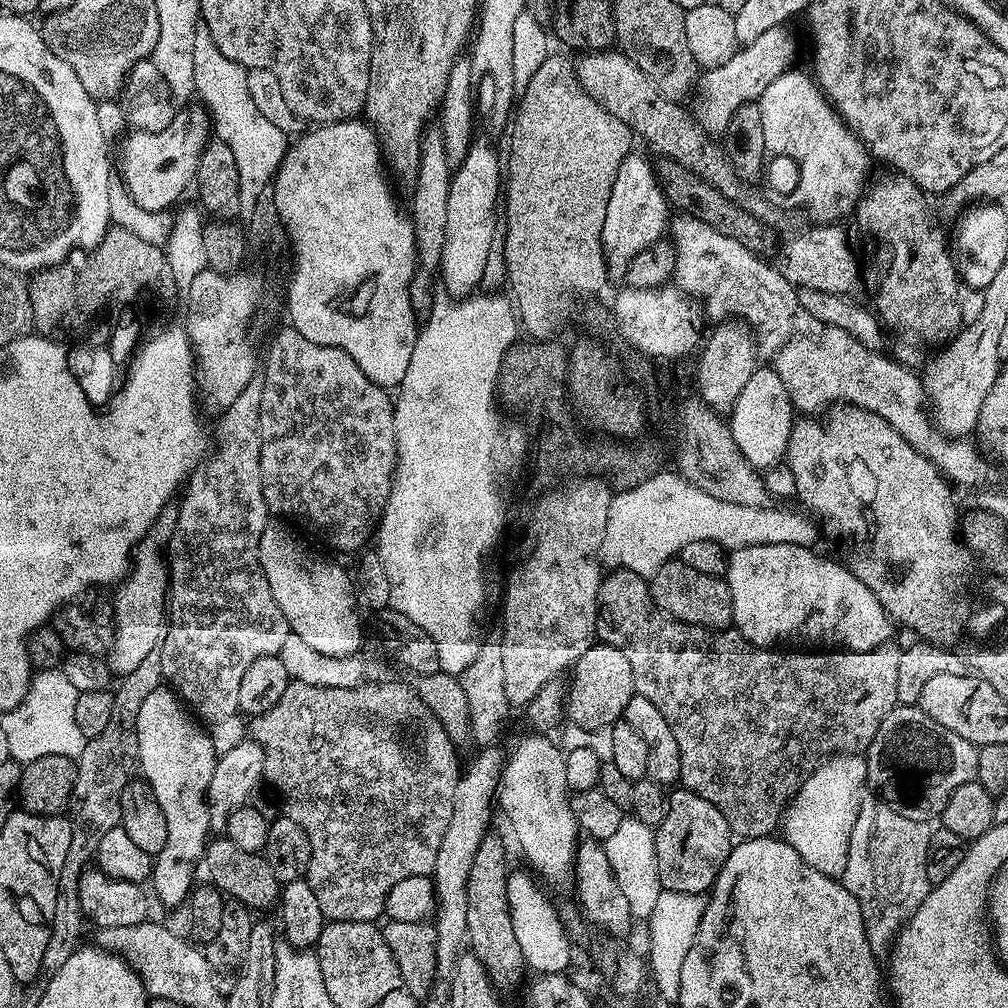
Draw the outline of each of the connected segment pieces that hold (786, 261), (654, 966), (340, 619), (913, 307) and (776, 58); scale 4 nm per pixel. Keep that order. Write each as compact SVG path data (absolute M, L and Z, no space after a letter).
M820 222L816 228L808 228L797 236L792 236L780 248L774 259L775 267L794 286L818 288L827 292L837 292L840 296L851 297L860 288L860 264L848 245L848 236L836 222Z
M661 891L655 903L652 916L646 920L648 936L652 939L652 948L656 951L656 961L650 964L650 980L659 995L669 1002L679 1001L680 971L682 958L698 934L698 922L704 913L705 897L700 894L682 894L681 892Z
M270 518L259 538L259 561L263 573L270 583L271 593L278 602L279 609L286 618L291 635L302 638L302 642L314 646L320 654L327 656L355 656L361 650L360 643L364 640L364 632L360 629L360 616L356 613L356 596L352 593L352 584L348 576L332 560L323 560L315 556L294 533L285 525L283 519Z
M891 175L884 176L881 180L873 179L854 209L857 222L874 239L881 240L888 247L888 269L876 288L875 311L885 325L893 324L896 328L905 328L924 340L951 341L966 323L964 308L960 305L962 277L958 265L950 251L949 241L948 244L944 241L943 230L936 228L932 208L928 205L929 197L908 176Z
M781 26L766 30L766 34L761 34L754 42L737 47L730 62L709 68L699 77L694 118L704 127L705 132L727 133L730 118L734 118L738 106L759 101L762 90L766 90L766 86L774 82L774 78L793 67L796 40L786 29L787 27Z

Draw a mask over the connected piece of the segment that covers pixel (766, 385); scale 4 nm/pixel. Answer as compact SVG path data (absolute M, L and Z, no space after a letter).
M767 366L757 367L748 379L740 397L730 409L730 427L742 454L758 469L777 463L788 451L788 439L794 423L792 399L788 397L782 378Z

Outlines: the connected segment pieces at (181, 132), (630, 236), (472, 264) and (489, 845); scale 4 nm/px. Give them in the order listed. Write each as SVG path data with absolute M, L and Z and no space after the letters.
M203 105L179 109L164 130L130 132L120 148L120 175L130 198L142 209L167 211L193 183L198 160L211 134L211 117Z
M639 150L629 152L614 178L614 190L610 190L610 206L606 206L606 222L602 222L602 246L609 277L627 277L628 264L634 254L640 254L646 246L661 239L670 224L668 208L670 201L664 194L654 164Z
M473 139L466 150L466 158L455 165L450 182L450 198L446 202L446 238L442 242L442 258L438 274L444 278L444 288L451 297L463 298L469 295L484 279L487 258L491 244L498 236L498 209L502 204L502 156L495 152L486 141Z
M494 834L484 835L482 842L478 846L478 852L474 854L474 862L470 866L470 878L466 882L466 926L468 927L468 944L471 953L479 959L488 974L493 986L497 989L512 988L518 985L524 972L527 973L528 967L525 962L525 956L522 954L522 948L518 943L518 938L514 933L514 922L510 914L508 905L508 878L510 869L508 869L508 852L504 849L504 840Z

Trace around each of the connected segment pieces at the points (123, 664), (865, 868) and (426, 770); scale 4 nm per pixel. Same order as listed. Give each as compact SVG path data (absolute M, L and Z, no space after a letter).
M169 506L152 523L144 539L134 549L134 567L120 581L116 592L116 640L107 653L106 661L117 677L130 674L146 654L157 651L166 631L166 609L170 599L170 568L166 563L166 545L176 525L176 508Z
M877 803L877 808L861 811L858 822L850 834L850 850L846 858L846 870L842 883L858 902L862 910L862 918L866 926L866 938L870 942L870 950L878 958L889 955L892 942L908 919L922 906L930 891L928 875L928 847L933 829L925 821L906 818L906 814L898 814L890 805Z
M384 680L381 684L372 684L373 682L365 682L354 686L353 688L323 688L322 686L308 686L306 682L291 681L286 686L286 694L282 694L284 700L284 722L280 716L268 716L262 714L261 716L251 717L250 724L252 724L252 732L250 732L251 739L258 741L264 751L264 780L267 783L272 783L278 791L284 795L283 811L294 822L298 822L303 830L309 836L310 840L310 860L306 879L310 890L314 890L315 896L318 898L318 906L322 906L322 914L325 921L331 922L334 920L345 920L346 922L376 922L379 921L379 916L385 915L384 903L390 894L390 890L394 890L394 886L398 886L398 882L402 882L402 878L414 878L415 876L427 876L431 873L434 862L438 858L438 850L442 846L442 838L446 834L446 826L450 826L450 816L454 814L454 790L458 786L458 782L462 779L462 764L460 768L460 760L456 757L457 745L450 738L450 734L446 734L446 730L442 726L442 722L430 710L430 706L426 706L426 702L422 702L422 698L416 692L415 687L404 684L399 684L396 680Z

